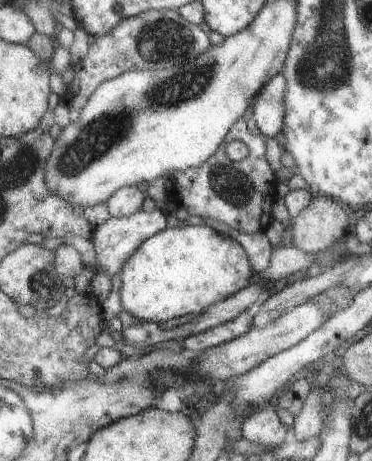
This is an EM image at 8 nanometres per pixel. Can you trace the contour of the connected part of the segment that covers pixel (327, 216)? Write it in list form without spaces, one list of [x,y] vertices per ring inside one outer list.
[[[322,194],[315,195],[312,202],[292,220],[292,244],[311,255],[332,248],[339,240],[350,235],[348,230],[348,224],[350,224],[348,221],[349,213],[350,209],[341,202]]]

